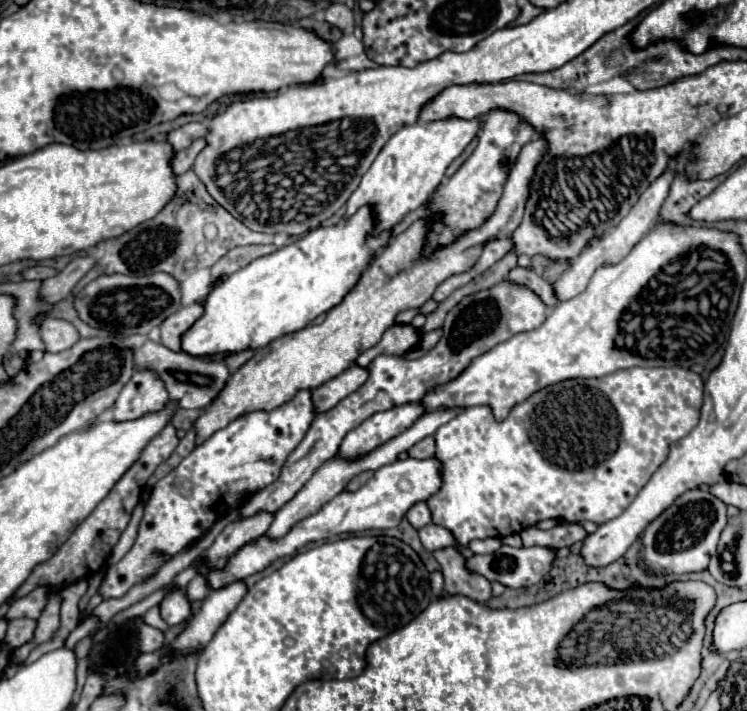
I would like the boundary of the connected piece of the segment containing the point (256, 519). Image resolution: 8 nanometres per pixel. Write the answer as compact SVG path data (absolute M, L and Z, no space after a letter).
M260 511L260 513L252 515L252 517L242 517L242 519L234 521L234 523L230 523L230 525L226 525L222 529L222 533L216 537L214 545L208 549L210 565L222 567L226 557L232 555L238 547L242 547L250 539L256 539L262 533L266 533L272 519L274 519L274 513Z

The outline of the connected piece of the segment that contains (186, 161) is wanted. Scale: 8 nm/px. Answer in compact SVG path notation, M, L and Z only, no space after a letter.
M196 139L196 143L190 143L190 147L186 147L184 151L174 153L174 157L170 159L172 173L174 173L174 175L182 175L182 173L186 173L186 171L192 167L196 155L200 153L200 149L202 149L204 145L206 145L204 139Z

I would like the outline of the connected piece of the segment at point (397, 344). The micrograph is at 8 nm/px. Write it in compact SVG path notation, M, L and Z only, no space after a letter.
M392 325L380 339L378 345L366 349L358 359L356 365L366 367L374 357L388 353L388 355L404 355L410 349L418 347L420 343L420 331L414 329L412 325Z

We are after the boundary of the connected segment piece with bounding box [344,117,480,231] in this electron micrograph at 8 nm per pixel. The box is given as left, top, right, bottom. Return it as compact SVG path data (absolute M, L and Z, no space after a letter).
M480 117L476 119L438 119L432 123L414 123L402 127L394 133L388 143L382 147L370 169L364 173L358 189L346 203L344 217L348 219L354 211L366 203L374 207L374 215L378 219L376 231L384 231L394 227L402 217L418 209L440 185L446 167L466 149L466 145L478 135Z

